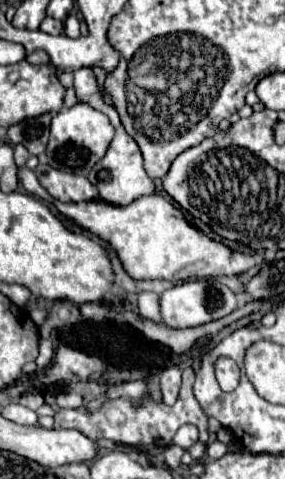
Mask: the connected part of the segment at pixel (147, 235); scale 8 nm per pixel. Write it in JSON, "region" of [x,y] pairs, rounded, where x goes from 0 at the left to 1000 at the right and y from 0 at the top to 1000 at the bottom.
{"region":[[[67,349],[60,370],[95,403],[151,415],[158,424],[193,428],[214,449],[235,449],[284,478],[319,482],[354,503],[368,503],[418,537],[446,574],[467,582],[579,582],[579,587],[621,591],[621,587],[656,587],[684,578],[839,574],[923,545],[916,532],[902,537],[902,532],[825,528],[782,507],[740,503],[726,491],[670,474],[635,449],[635,441],[614,428],[600,428],[586,415],[572,415],[565,407],[488,411],[460,428],[439,428],[439,432],[411,432],[354,415],[284,420],[284,424],[214,424],[186,415],[144,390],[144,382],[130,378],[109,353]]]}

